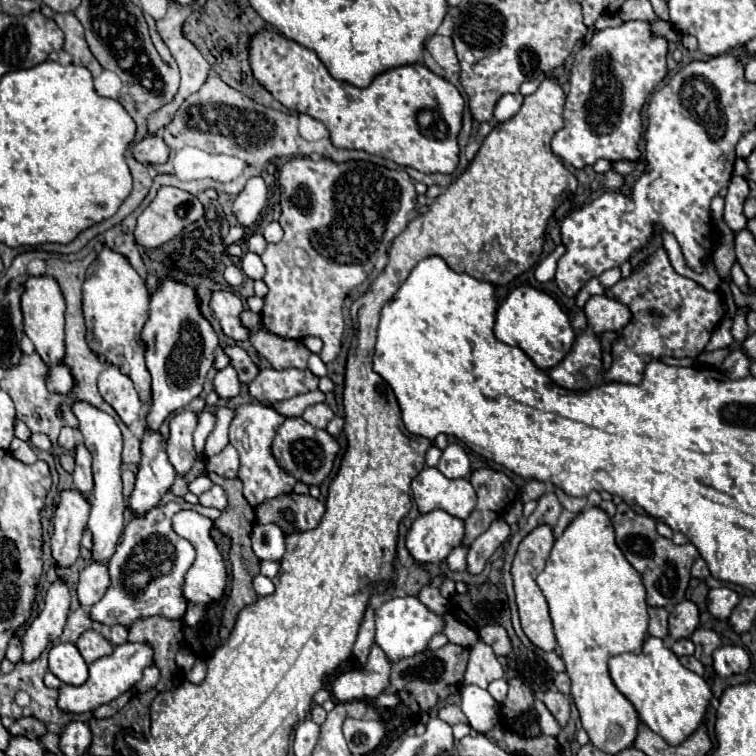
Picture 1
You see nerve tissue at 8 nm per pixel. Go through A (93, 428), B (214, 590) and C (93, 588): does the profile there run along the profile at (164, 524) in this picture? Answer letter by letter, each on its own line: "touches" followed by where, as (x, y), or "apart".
A: touches (116, 543)
B: touches (191, 545)
C: touches (107, 588)

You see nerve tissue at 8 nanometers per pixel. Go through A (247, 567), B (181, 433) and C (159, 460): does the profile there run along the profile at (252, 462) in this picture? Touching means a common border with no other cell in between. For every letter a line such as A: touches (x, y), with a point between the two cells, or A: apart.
A: touches (243, 494)
B: apart
C: apart

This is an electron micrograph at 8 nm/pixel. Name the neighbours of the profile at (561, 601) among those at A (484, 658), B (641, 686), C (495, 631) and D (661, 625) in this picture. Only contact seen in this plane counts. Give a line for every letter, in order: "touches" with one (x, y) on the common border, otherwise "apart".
A: apart
B: touches (615, 685)
C: apart
D: touches (648, 620)

